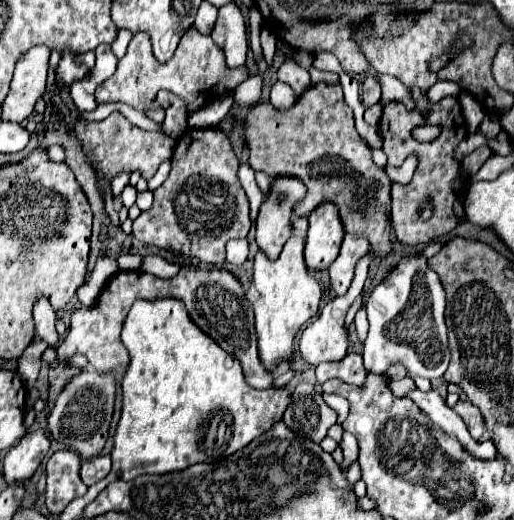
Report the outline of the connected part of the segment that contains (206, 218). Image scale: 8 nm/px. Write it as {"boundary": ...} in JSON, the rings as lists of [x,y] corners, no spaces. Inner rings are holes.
{"boundary":[[[186,129],[174,147],[172,171],[168,179],[154,191],[152,207],[134,219],[132,235],[146,245],[178,251],[210,265],[224,265],[224,245],[228,239],[246,237],[252,225],[248,217],[248,197],[236,177],[236,169],[238,157],[230,139],[220,129]]]}

